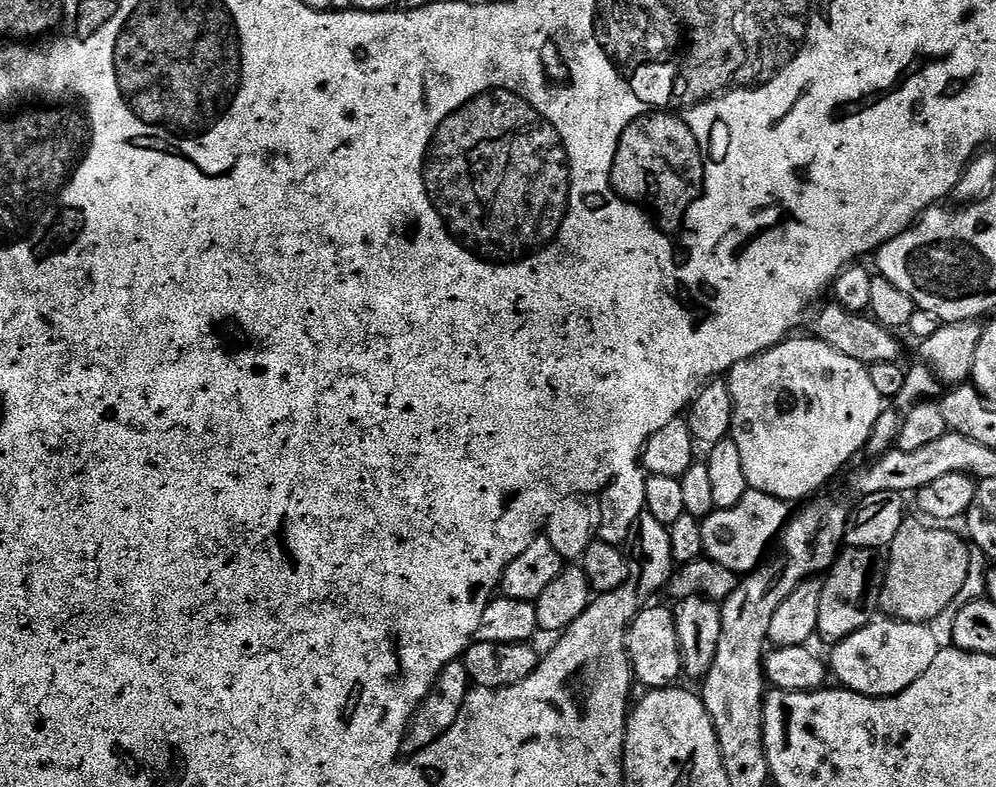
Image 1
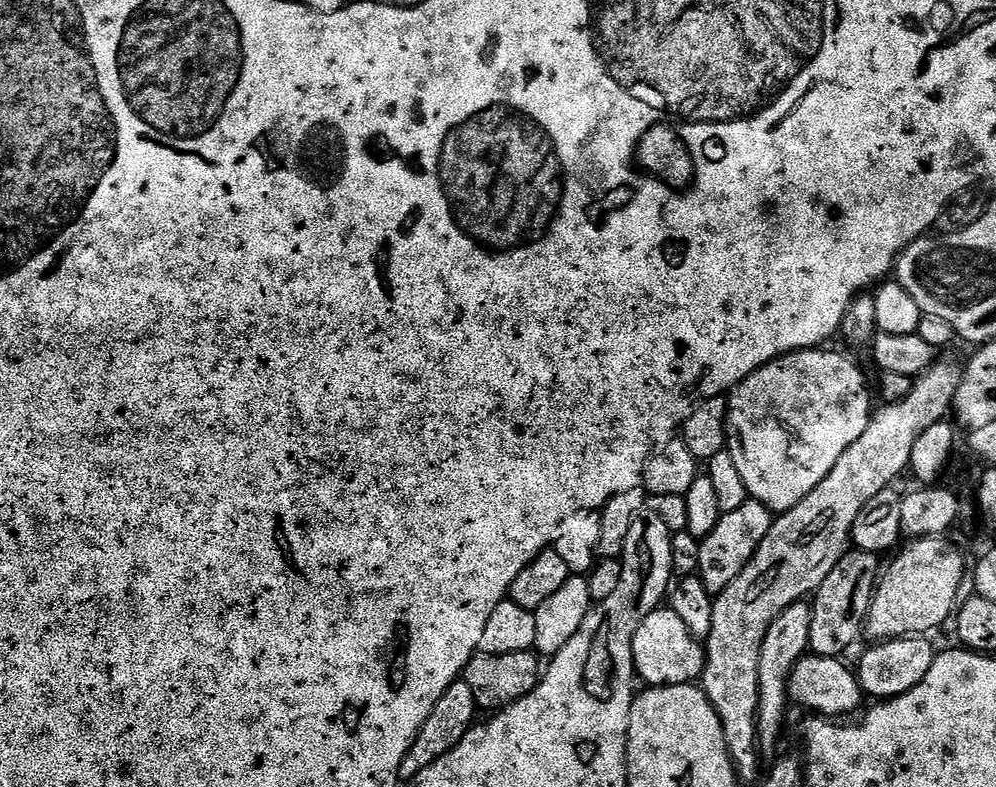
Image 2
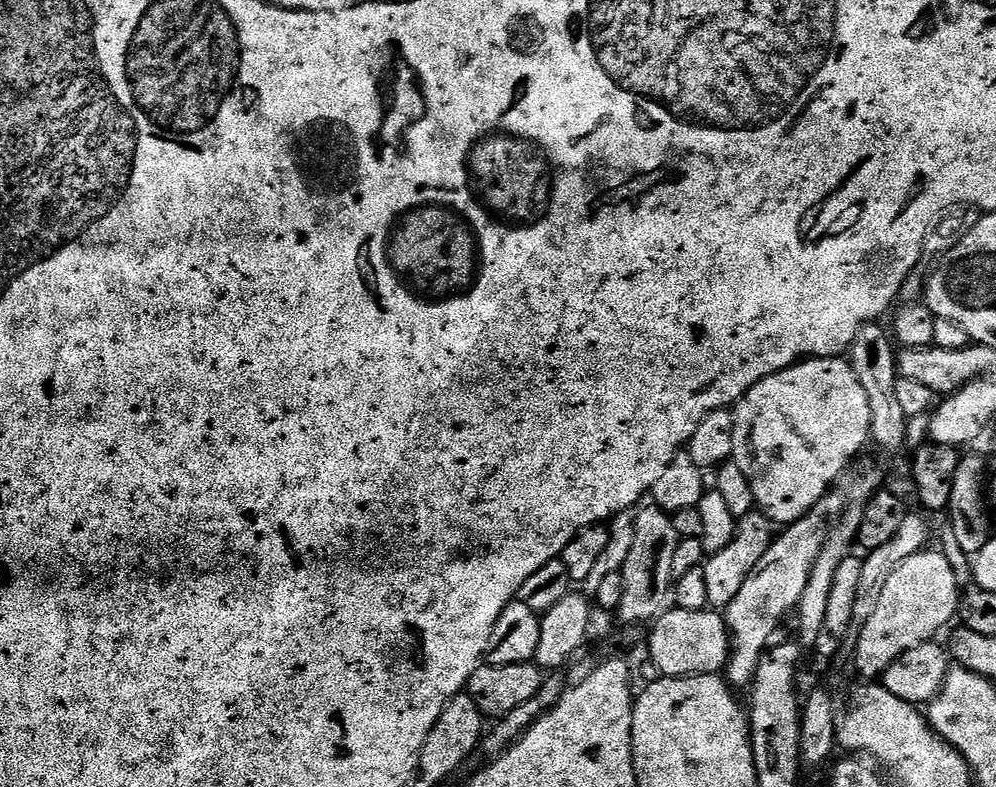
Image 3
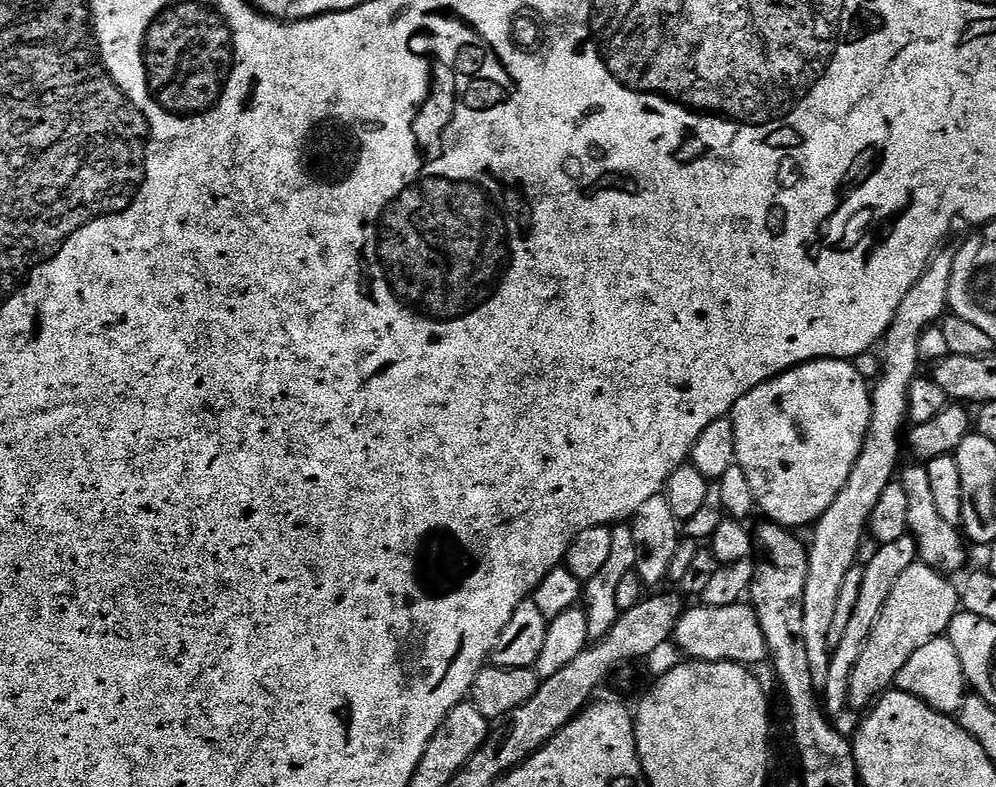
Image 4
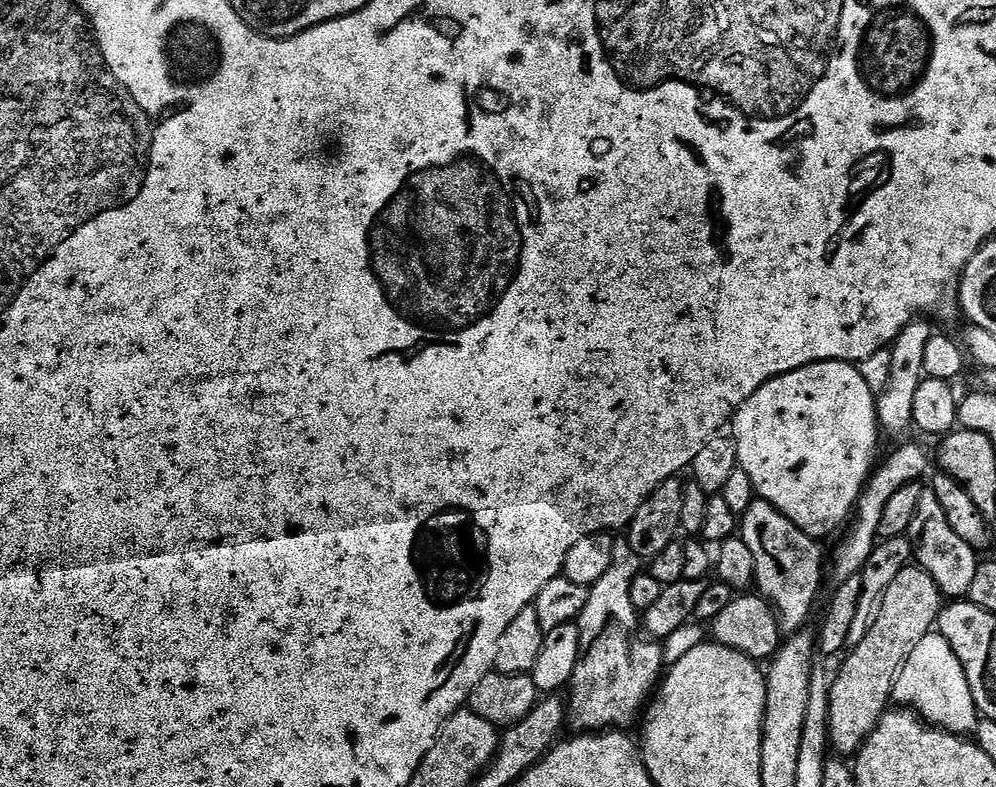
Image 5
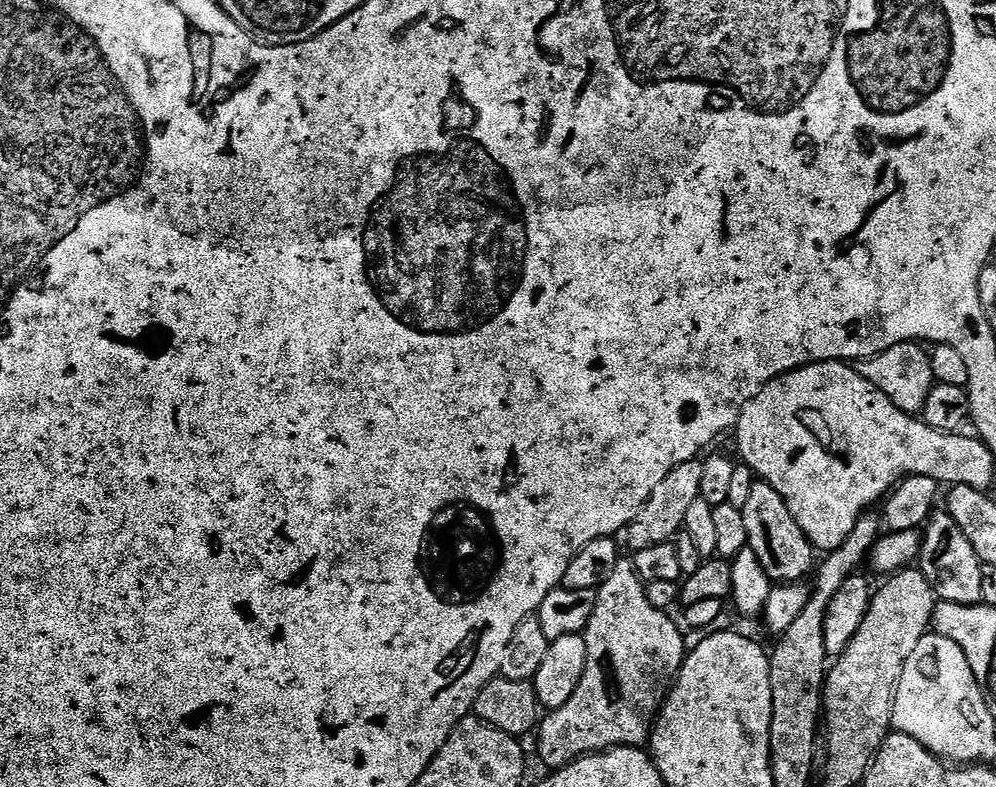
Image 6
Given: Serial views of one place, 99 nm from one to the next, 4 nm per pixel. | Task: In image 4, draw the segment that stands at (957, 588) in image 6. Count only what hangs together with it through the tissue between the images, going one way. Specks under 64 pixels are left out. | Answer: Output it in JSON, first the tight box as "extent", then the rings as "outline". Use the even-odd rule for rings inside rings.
{"extent":[898,462,969,574],"outline":[[[912,462],[908,469],[901,471],[898,482],[902,490],[906,490],[906,499],[909,504],[908,530],[916,543],[916,555],[919,563],[930,566],[935,572],[953,574],[963,573],[964,563],[968,560],[969,549],[962,535],[961,529],[955,524],[945,522],[936,509],[934,494],[930,491],[930,476],[927,467],[920,462]]]}

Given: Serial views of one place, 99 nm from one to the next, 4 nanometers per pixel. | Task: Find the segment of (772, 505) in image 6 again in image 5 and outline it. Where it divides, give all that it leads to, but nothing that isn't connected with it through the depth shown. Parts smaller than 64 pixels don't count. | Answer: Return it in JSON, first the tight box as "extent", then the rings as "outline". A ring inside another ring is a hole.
{"extent":[738,499,826,634],"outline":[[[755,499],[738,520],[738,536],[744,540],[747,549],[751,551],[754,558],[754,588],[759,595],[763,596],[772,609],[776,611],[776,620],[780,624],[781,633],[791,634],[799,632],[805,627],[808,615],[812,612],[812,607],[816,604],[816,595],[820,592],[820,582],[822,580],[822,568],[826,566],[826,556],[820,553],[820,548],[813,537],[807,536],[786,514],[782,514],[770,502],[762,499]]]}

